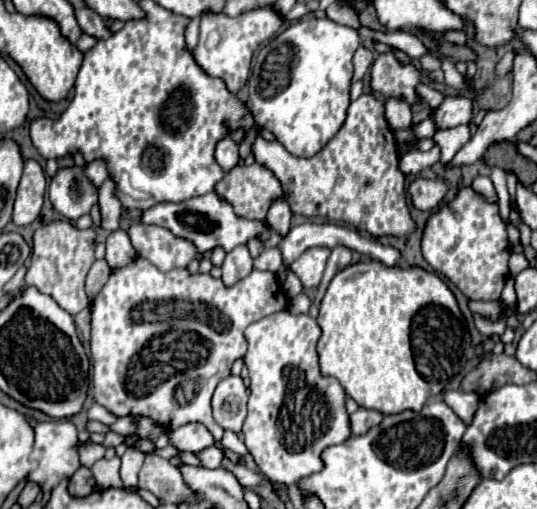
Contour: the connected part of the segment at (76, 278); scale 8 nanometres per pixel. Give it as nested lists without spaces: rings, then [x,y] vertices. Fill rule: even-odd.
[[[68,219],[52,221],[34,231],[32,237],[32,263],[24,277],[24,285],[20,291],[28,287],[36,287],[40,293],[50,295],[56,303],[66,309],[70,315],[80,313],[88,305],[88,297],[84,293],[84,277],[94,263],[94,245],[96,245],[96,229],[78,229]]]

